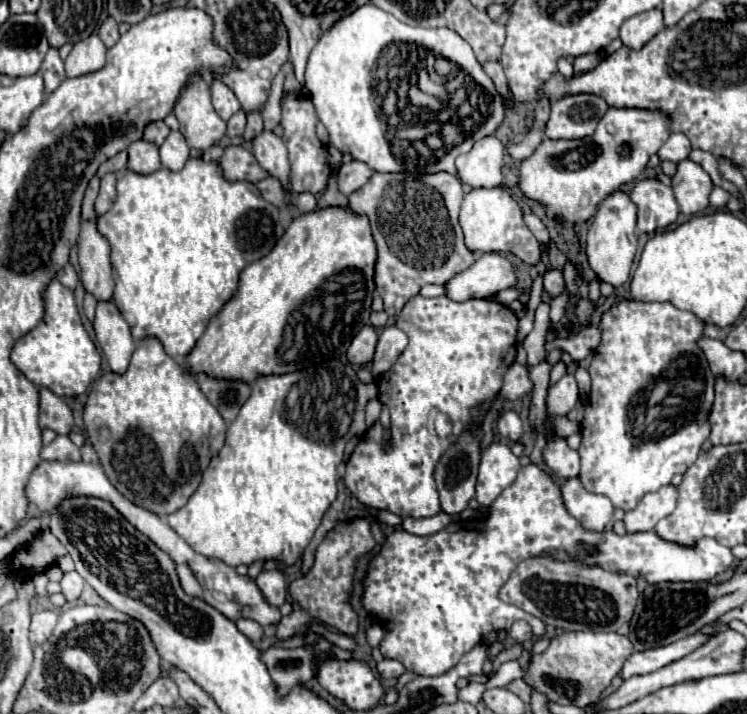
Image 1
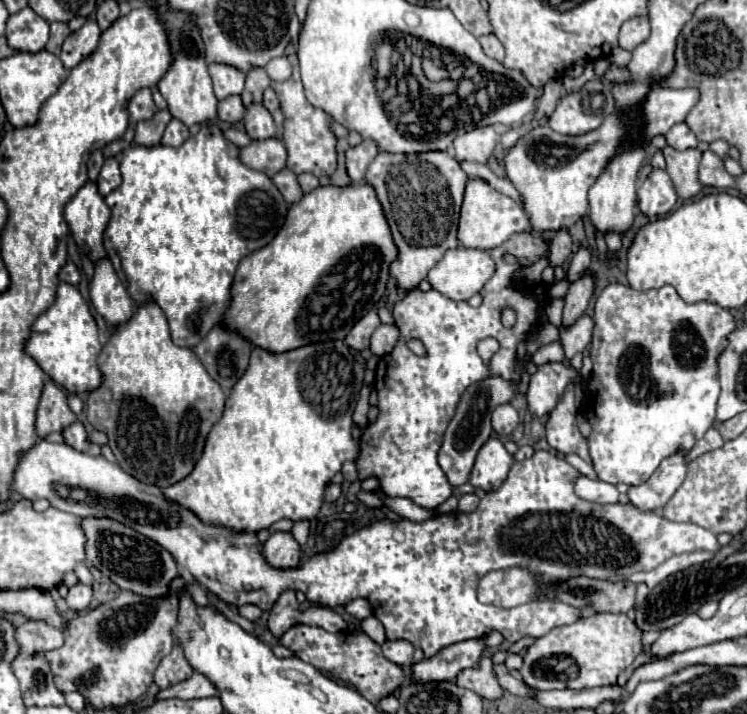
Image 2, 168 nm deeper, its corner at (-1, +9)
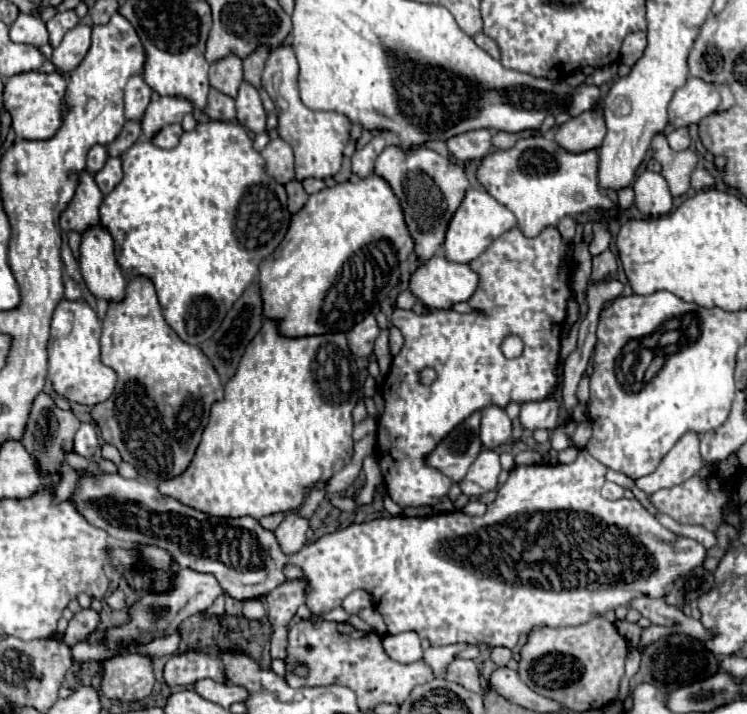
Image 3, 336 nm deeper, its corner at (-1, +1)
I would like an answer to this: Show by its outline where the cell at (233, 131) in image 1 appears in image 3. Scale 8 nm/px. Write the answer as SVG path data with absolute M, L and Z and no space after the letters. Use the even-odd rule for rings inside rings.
M211 89L205 113L217 121L233 121L235 119L235 101L229 95L225 95L217 89Z

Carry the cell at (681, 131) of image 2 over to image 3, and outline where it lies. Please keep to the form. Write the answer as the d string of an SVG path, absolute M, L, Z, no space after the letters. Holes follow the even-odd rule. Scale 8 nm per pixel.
M679 127L679 129L675 129L673 133L669 133L669 135L667 135L667 141L669 141L669 147L675 149L675 151L687 149L689 143L691 143L691 137L689 137L687 127Z

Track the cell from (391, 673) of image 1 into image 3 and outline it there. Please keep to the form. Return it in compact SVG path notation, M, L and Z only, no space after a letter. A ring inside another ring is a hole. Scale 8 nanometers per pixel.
M405 631L399 635L387 635L383 639L383 645L385 645L385 651L389 653L389 657L393 657L399 663L413 663L413 661L423 657L421 639L415 631Z

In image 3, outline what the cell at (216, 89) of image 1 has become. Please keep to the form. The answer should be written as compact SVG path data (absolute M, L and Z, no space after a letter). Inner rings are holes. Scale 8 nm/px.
M227 55L215 63L211 63L209 69L209 83L217 91L237 97L239 85L243 83L243 65L237 55Z

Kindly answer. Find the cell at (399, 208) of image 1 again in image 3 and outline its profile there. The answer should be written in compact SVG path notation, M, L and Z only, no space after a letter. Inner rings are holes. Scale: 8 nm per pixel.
M389 145L385 151L377 157L375 163L375 175L383 177L395 191L395 195L401 201L405 223L415 239L415 253L421 261L431 259L445 241L447 225L461 205L465 191L469 187L467 177L463 173L463 167L457 165L449 157L441 157L439 153L415 147L415 149L401 149L399 145Z

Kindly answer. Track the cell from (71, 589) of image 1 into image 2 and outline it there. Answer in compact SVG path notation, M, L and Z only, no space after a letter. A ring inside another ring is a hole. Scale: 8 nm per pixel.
M77 583L73 587L69 587L69 593L65 597L67 605L71 611L83 611L89 607L89 601L91 601L91 587L85 585L85 583Z

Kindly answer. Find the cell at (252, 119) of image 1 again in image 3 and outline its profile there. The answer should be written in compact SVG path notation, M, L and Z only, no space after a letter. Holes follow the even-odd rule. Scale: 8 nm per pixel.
M259 45L249 57L243 59L243 77L245 81L253 83L257 89L261 89L261 73L263 73L267 55L269 55L269 47Z

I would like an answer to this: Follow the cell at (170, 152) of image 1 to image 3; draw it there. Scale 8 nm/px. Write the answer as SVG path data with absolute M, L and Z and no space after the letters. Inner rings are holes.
M165 125L159 133L153 135L151 143L157 145L157 147L161 147L161 149L169 149L169 147L177 145L177 139L181 137L181 133L183 133L181 125Z

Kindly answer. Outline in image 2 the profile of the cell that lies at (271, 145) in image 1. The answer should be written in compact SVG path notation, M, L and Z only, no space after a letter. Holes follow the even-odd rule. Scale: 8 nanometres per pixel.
M253 105L245 113L245 131L255 141L277 137L277 127L271 113L263 105Z

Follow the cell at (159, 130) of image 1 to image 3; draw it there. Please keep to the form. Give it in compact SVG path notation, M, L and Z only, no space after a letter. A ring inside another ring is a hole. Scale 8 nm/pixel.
M133 75L125 85L125 117L131 121L141 121L149 101L151 87L143 81L141 75Z

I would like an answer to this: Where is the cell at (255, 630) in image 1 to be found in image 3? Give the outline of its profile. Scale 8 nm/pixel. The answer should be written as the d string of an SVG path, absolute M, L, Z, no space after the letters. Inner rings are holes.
M247 599L243 605L243 615L247 619L261 619L265 617L265 603L263 599Z

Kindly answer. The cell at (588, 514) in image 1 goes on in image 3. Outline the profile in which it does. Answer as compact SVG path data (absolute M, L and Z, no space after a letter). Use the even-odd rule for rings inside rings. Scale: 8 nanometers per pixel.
M607 481L605 485L603 485L603 495L605 495L605 499L621 499L623 497L623 487L621 485L617 485L617 483L611 483L611 481Z

